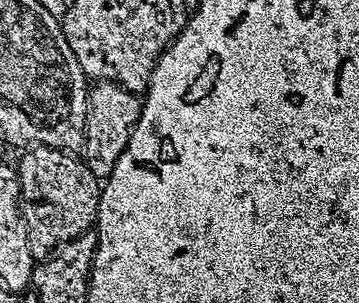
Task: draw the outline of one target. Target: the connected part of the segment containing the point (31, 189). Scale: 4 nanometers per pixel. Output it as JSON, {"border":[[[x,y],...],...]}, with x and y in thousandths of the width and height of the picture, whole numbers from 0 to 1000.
{"border":[[[125,475],[81,485],[70,502],[78,505],[58,521],[56,541],[50,538],[67,736],[78,743],[78,795],[89,815],[92,848],[123,851],[175,818],[178,809],[201,802],[265,743],[284,607],[253,551],[237,531],[231,541],[220,528],[220,512]]]}

